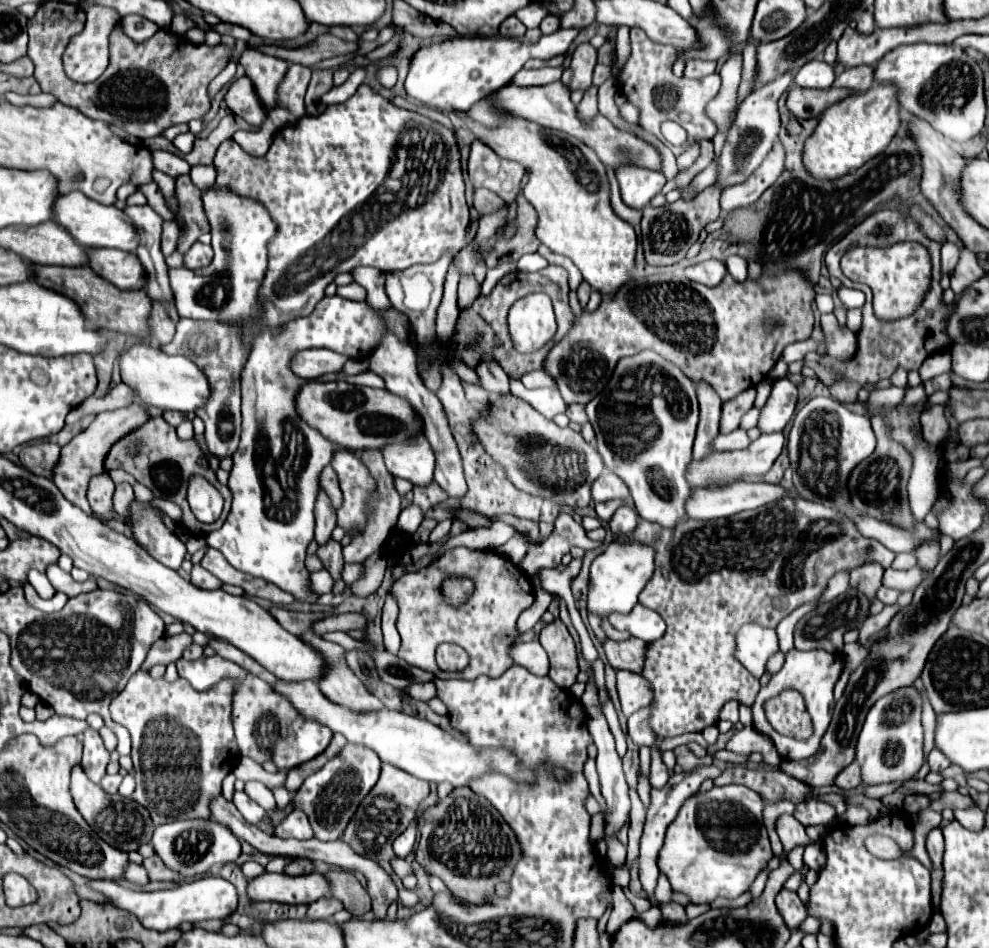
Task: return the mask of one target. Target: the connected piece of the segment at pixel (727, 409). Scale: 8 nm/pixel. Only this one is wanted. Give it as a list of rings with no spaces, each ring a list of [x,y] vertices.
[[[750,387],[744,393],[740,393],[738,397],[722,403],[722,419],[720,419],[720,433],[730,433],[734,429],[738,429],[742,415],[752,407],[756,397],[756,389]]]

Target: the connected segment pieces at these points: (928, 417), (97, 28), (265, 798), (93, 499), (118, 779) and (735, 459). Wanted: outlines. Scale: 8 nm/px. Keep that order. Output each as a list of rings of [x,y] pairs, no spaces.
[[[934,405],[921,413],[920,422],[922,425],[924,438],[934,444],[941,443],[948,434],[948,423],[945,424],[942,405]]]
[[[90,7],[84,11],[86,11],[86,25],[66,45],[64,71],[73,81],[89,83],[98,79],[108,67],[108,35],[112,33],[112,29],[120,17],[114,11],[102,9],[102,7]]]
[[[246,783],[246,789],[244,789],[254,801],[258,801],[266,811],[270,811],[274,805],[276,805],[276,801],[274,801],[274,795],[272,795],[272,791],[266,787],[266,785],[262,785],[262,783]]]
[[[104,469],[100,475],[94,475],[88,483],[88,503],[96,515],[102,515],[104,519],[110,519],[112,511],[112,495],[114,495],[114,481],[110,479],[108,471]]]
[[[119,773],[116,775],[106,775],[106,777],[100,781],[100,785],[102,785],[102,789],[106,789],[108,793],[116,793],[122,783],[122,779],[123,777]]]
[[[772,433],[772,435],[760,435],[754,443],[750,443],[746,449],[740,451],[724,451],[724,453],[710,453],[710,457],[704,457],[700,461],[692,459],[686,471],[686,481],[690,487],[706,487],[706,485],[728,485],[730,481],[744,479],[746,475],[764,475],[774,465],[776,457],[782,453],[784,447],[784,435]]]

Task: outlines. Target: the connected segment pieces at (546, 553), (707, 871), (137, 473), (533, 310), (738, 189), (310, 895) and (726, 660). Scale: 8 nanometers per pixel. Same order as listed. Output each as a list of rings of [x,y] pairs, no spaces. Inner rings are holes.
[[[560,513],[554,521],[554,531],[538,547],[528,547],[524,559],[518,563],[526,575],[534,575],[538,567],[558,567],[562,557],[570,553],[570,547],[582,547],[584,551],[596,549],[598,541],[590,541],[586,531],[572,519],[570,513]]]
[[[744,785],[712,787],[710,791],[696,793],[682,805],[678,817],[668,825],[664,847],[658,855],[658,869],[668,877],[676,893],[684,893],[692,903],[712,903],[718,897],[736,899],[746,893],[756,875],[772,859],[768,833],[762,821],[764,801],[762,797]]]
[[[152,417],[150,421],[146,421],[142,427],[136,429],[136,433],[130,433],[130,437],[124,437],[122,441],[118,441],[118,445],[114,445],[114,449],[110,449],[106,461],[104,461],[106,469],[124,469],[130,471],[142,485],[150,487],[158,499],[170,499],[174,503],[178,503],[184,511],[182,517],[182,525],[190,531],[190,533],[204,533],[208,535],[210,531],[216,531],[222,527],[222,523],[226,521],[226,515],[230,511],[230,501],[232,501],[232,493],[228,489],[228,485],[220,485],[218,491],[224,495],[224,517],[220,517],[218,521],[210,523],[210,525],[202,525],[192,509],[188,507],[186,501],[186,485],[192,473],[202,473],[208,481],[218,483],[216,479],[216,471],[210,467],[206,453],[200,449],[196,439],[190,441],[182,441],[176,437],[174,427],[170,427],[162,417]]]
[[[548,296],[519,299],[509,310],[507,321],[514,347],[520,353],[542,347],[556,333],[553,306]]]
[[[776,141],[772,151],[768,153],[768,157],[762,161],[762,165],[742,185],[732,185],[722,193],[722,197],[720,197],[722,211],[726,213],[740,205],[752,205],[754,201],[758,201],[758,197],[770,185],[774,185],[774,181],[780,177],[782,169],[784,169],[784,145],[782,145],[782,141]]]
[[[268,873],[248,881],[248,899],[250,901],[276,901],[276,903],[314,903],[316,899],[330,893],[328,881],[320,873],[310,875],[286,875],[286,873]]]
[[[784,497],[752,511],[740,511],[728,519],[684,519],[670,529],[650,521],[640,521],[634,533],[616,539],[636,539],[654,545],[656,549],[656,571],[646,583],[640,603],[660,613],[668,627],[662,639],[648,645],[642,671],[654,689],[650,725],[658,739],[702,731],[708,725],[716,725],[722,705],[730,699],[744,705],[754,703],[760,683],[734,657],[736,633],[742,623],[776,627],[796,607],[818,599],[830,577],[838,571],[852,571],[864,563],[880,563],[888,569],[896,557],[896,553],[886,549],[882,543],[864,537],[846,513],[802,497]]]

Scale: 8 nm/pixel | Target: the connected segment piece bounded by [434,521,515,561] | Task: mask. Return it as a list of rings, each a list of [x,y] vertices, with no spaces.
[[[494,521],[489,528],[471,529],[457,536],[449,537],[437,552],[434,561],[446,551],[459,546],[480,550],[495,549],[512,538],[514,533],[515,529],[513,526],[501,521]]]

